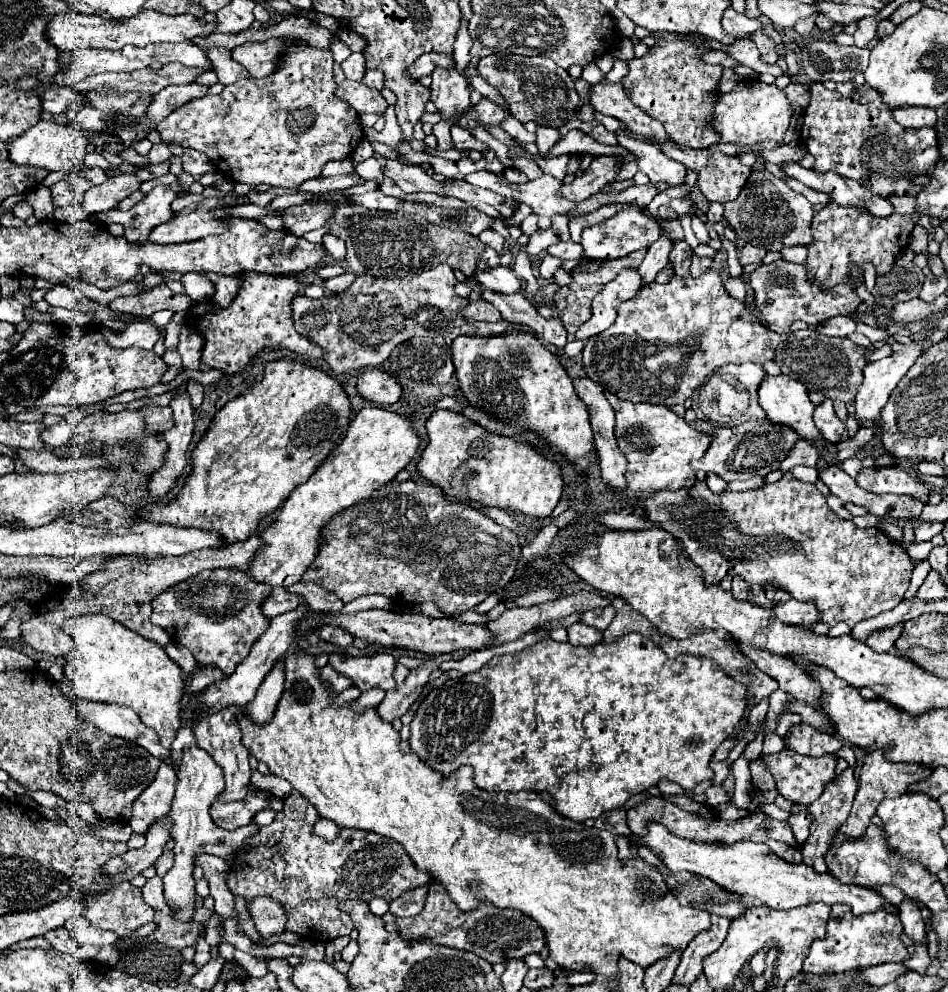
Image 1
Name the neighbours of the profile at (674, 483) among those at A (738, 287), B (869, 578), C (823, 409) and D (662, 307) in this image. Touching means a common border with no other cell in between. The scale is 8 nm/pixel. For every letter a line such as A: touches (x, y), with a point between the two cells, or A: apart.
A: apart
B: touches (669, 490)
C: apart
D: touches (636, 402)

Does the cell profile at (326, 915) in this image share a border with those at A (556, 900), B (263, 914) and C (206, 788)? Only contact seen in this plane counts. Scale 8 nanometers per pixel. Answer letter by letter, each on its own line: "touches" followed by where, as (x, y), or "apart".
A: touches (394, 841)
B: touches (277, 902)
C: touches (244, 844)

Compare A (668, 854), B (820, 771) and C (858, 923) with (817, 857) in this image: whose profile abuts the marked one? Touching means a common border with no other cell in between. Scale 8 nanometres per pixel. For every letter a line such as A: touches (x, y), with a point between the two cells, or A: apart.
A: touches (813, 868)
B: touches (823, 791)
C: apart

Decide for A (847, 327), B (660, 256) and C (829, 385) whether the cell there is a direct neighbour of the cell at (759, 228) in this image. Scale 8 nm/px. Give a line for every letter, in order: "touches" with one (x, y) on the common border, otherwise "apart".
A: apart
B: apart
C: apart

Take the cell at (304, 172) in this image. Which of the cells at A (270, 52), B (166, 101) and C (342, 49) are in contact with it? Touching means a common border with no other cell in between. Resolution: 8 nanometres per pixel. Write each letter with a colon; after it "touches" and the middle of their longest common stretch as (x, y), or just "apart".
A: touches (275, 67)
B: touches (177, 108)
C: touches (331, 54)

